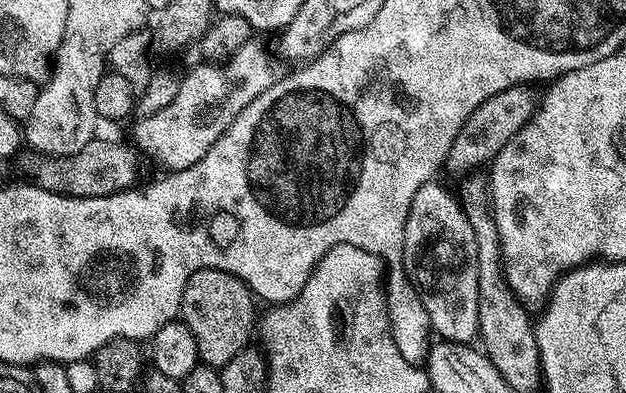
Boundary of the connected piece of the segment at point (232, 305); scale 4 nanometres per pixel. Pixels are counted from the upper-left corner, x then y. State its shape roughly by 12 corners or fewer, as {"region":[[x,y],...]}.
{"region":[[196,270],[180,319],[201,363],[221,370],[256,332],[238,276]]}

